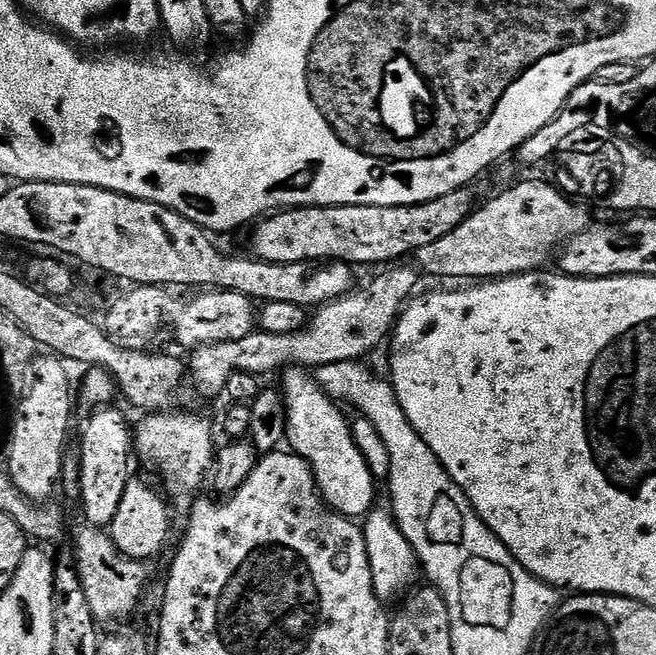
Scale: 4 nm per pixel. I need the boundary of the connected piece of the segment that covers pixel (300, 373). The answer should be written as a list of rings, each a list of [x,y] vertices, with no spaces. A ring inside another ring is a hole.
[[[299,366],[288,370],[282,387],[284,410],[288,414],[287,443],[291,451],[301,456],[315,472],[325,504],[343,516],[361,518],[376,500],[376,480],[372,472],[380,482],[388,479],[390,450],[386,450],[386,442],[382,442],[382,434],[378,434],[374,422],[356,418],[351,428],[347,418],[340,413],[341,405],[316,383],[311,371]]]

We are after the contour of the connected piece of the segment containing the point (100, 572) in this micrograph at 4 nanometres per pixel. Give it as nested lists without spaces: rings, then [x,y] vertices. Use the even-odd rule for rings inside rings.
[[[84,526],[76,536],[74,560],[96,621],[124,620],[139,606],[140,599],[144,596],[144,587],[148,584],[145,561],[131,560],[126,554],[120,553],[103,527]]]

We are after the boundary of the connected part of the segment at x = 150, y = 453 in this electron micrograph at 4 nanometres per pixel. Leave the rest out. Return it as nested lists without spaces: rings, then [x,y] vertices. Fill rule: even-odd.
[[[173,410],[153,411],[145,415],[145,420],[134,428],[134,452],[137,457],[149,460],[164,475],[164,484],[169,488],[167,495],[178,500],[191,501],[196,491],[209,479],[214,468],[214,445],[212,446],[212,424],[204,416],[192,412],[172,412]]]

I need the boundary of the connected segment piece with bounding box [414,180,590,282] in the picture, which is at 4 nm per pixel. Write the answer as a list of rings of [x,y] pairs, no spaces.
[[[524,180],[494,197],[489,204],[481,208],[479,205],[446,238],[438,238],[438,242],[430,242],[430,246],[422,246],[422,250],[414,253],[415,267],[425,277],[449,276],[456,280],[452,282],[480,282],[485,278],[517,276],[520,272],[543,269],[548,255],[557,251],[561,241],[584,231],[590,224],[579,203],[548,184]]]

